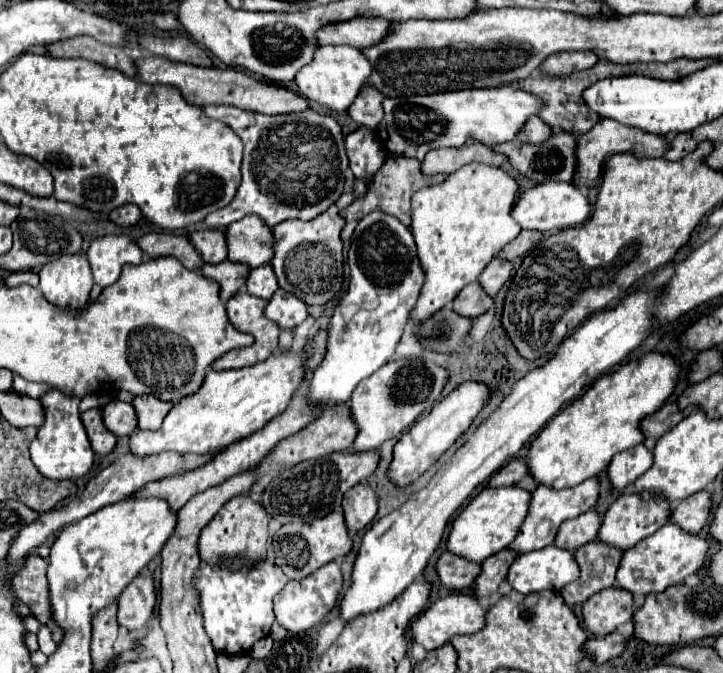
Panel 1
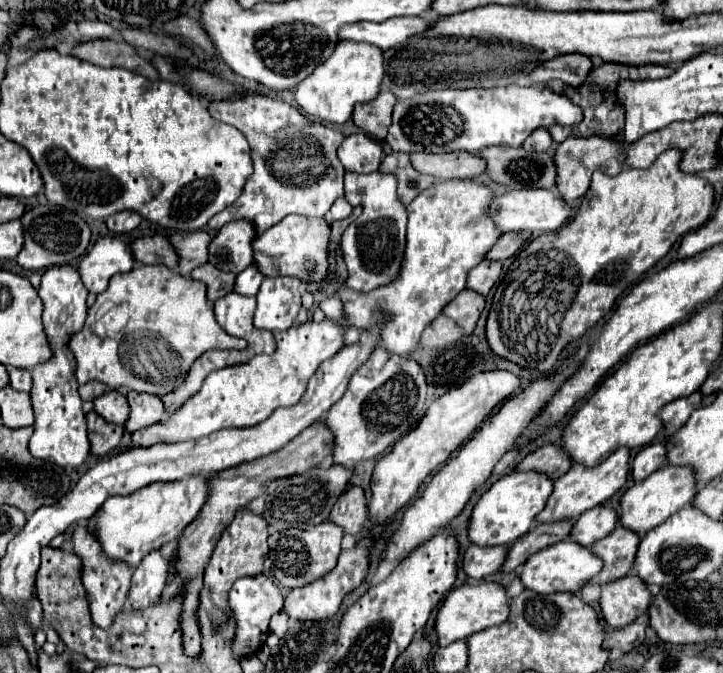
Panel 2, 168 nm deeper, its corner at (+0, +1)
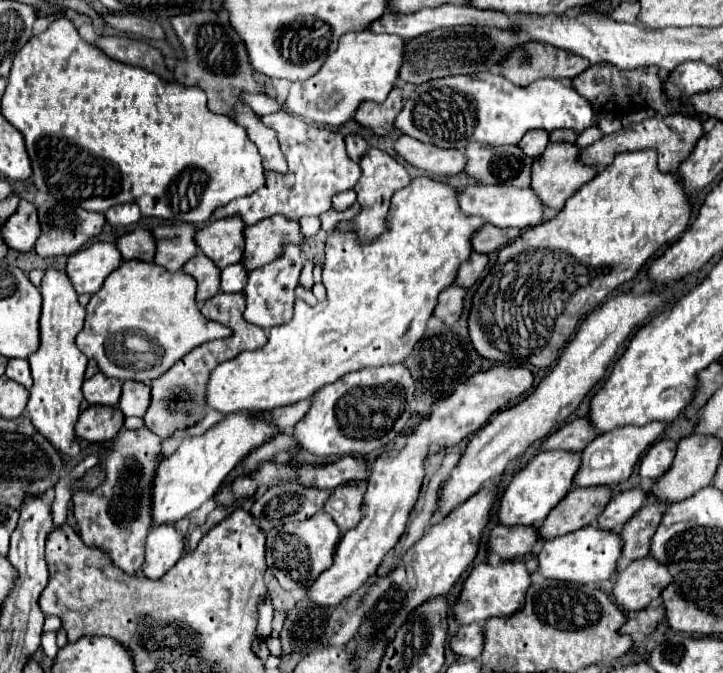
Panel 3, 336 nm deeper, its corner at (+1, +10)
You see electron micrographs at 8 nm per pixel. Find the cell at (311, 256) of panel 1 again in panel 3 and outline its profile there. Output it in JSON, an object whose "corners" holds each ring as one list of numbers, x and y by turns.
{"corners":[[270,216,268,220,260,220,260,224,252,224,244,230,246,248,240,264,246,272,252,272,282,254,282,244,302,244,304,236,300,232,298,220,286,216]]}

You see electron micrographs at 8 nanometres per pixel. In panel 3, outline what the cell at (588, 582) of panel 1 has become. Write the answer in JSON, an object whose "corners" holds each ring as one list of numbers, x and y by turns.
{"corners":[[648,500,646,506,642,506,636,516,628,520,624,530,620,532,622,536,622,554,630,560,638,560,650,554,650,540,652,532,656,532,664,508,668,508,668,502,664,500]]}

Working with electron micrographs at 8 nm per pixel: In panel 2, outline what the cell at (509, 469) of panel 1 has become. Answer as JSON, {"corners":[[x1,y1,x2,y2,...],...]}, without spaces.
{"corners":[[545,445,535,449,533,453,529,453,517,467,515,471,535,471,535,473,543,473,549,479,559,479,563,473,567,473,571,469,571,461,565,453,561,453,559,447,555,445]]}

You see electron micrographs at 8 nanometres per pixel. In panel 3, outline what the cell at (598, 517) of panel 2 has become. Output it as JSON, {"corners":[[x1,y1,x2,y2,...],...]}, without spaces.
{"corners":[[632,488,632,490,620,492,608,502,604,512,598,516,596,524,604,530,620,532,622,526,644,506,648,498,650,498,650,492,644,488]]}

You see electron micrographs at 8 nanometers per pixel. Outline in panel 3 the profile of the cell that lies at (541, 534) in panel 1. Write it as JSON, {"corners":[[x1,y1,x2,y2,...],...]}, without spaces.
{"corners":[[646,424,644,428,616,428,616,432,600,434,582,452,582,468,576,474,576,484,578,486,600,486,600,484,610,486,610,484,620,484,620,482,628,480,632,470,634,470,634,466,636,466,636,462,638,462,638,458,648,450,650,444,654,444,658,438,662,438,666,428,668,428,668,424]]}

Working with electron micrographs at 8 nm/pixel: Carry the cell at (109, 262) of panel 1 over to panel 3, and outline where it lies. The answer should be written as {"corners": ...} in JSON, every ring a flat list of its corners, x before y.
{"corners":[[96,242,68,258,66,276,78,294,94,294,120,262,122,256,114,244]]}

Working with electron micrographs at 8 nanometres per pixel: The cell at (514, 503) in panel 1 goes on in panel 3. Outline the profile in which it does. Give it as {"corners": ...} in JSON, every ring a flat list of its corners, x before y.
{"corners":[[552,450,552,452,540,452,534,460,530,460,506,486,502,500,500,500,500,524,536,524,540,526,552,508,570,492,574,486,574,476,580,470,580,452,564,452,564,450]]}

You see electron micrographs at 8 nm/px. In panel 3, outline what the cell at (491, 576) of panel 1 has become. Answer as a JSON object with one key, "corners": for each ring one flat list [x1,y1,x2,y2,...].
{"corners":[[592,486,592,488,572,488,568,496,548,514,544,524,538,528,544,540,570,534,572,530,590,526,596,522,596,516,606,508,612,498,610,486]]}

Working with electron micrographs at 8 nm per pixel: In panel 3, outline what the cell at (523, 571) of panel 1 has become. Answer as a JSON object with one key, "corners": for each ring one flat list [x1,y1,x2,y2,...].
{"corners":[[586,526,576,532,546,540,542,552,538,554,540,560,538,572,546,578,564,580,564,582,578,582,578,584,604,582,612,574,616,574,620,556,622,556,622,540,616,532,608,532,596,526]]}

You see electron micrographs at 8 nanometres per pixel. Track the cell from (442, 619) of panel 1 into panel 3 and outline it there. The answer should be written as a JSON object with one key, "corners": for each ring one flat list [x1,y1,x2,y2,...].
{"corners":[[506,560,498,566,492,566,488,562,478,564,464,582,464,590,456,602,454,616,460,624,484,624,494,616,510,616,512,612,518,612,522,608,530,584,530,572,526,570,526,564,522,560]]}

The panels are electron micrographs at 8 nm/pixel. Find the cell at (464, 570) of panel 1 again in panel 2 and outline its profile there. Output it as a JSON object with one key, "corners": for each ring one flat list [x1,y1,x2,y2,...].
{"corners":[[469,545,463,557,463,569,467,577,481,581,487,575,493,575,501,569,505,561,507,549,505,547,477,547]]}

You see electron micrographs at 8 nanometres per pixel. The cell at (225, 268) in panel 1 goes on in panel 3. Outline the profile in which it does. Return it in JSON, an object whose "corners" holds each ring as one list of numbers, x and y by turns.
{"corners":[[196,254,192,260,184,264,182,270,198,282,198,302,204,302,220,292,220,270,204,254]]}

